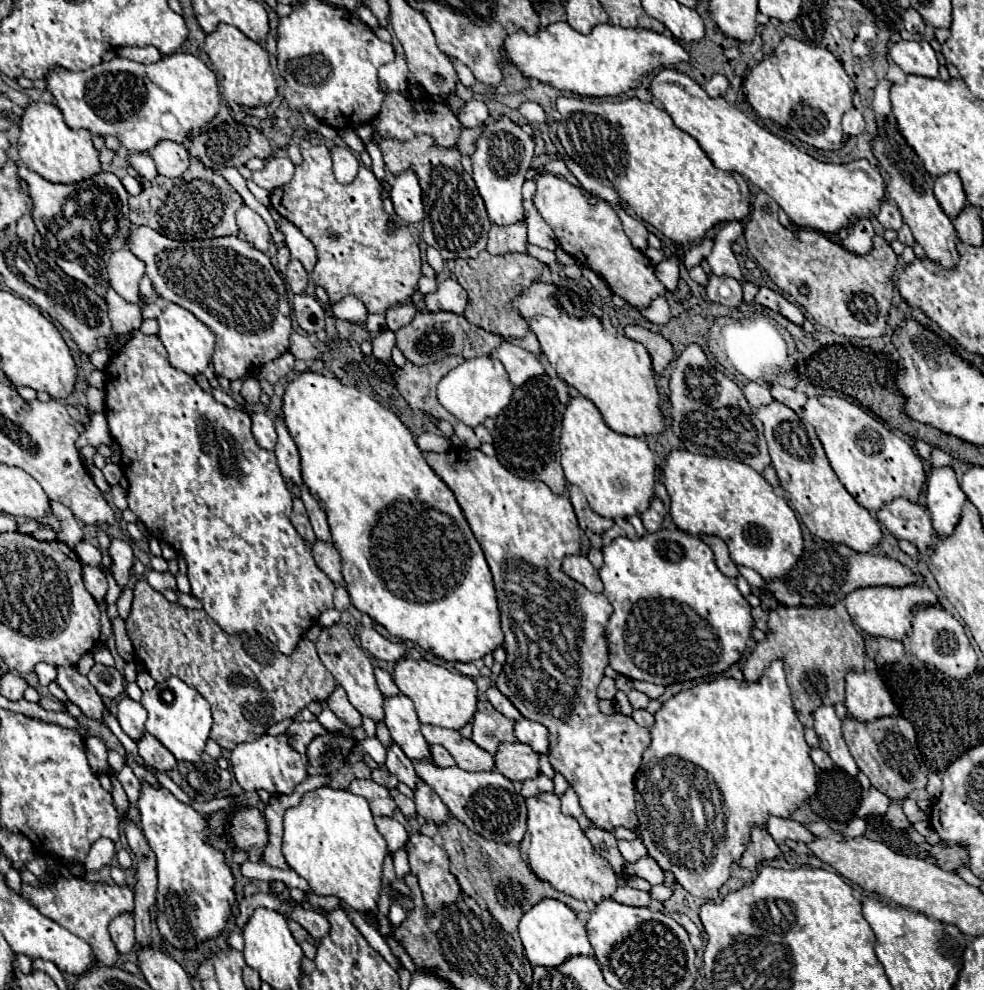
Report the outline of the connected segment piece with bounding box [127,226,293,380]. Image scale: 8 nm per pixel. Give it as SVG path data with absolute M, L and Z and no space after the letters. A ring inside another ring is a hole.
M137 226L131 232L127 248L147 264L147 276L153 280L153 288L161 298L183 306L215 334L217 346L213 354L213 366L219 376L227 380L239 380L289 350L289 334L293 328L285 284L275 272L269 258L257 248L253 248L249 242L243 242L237 236L177 242L161 236L159 232L147 226Z

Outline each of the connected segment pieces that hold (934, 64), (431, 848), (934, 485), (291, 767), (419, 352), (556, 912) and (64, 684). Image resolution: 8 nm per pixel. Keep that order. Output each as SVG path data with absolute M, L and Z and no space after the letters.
M901 40L891 46L889 54L905 74L939 78L939 62L937 62L935 50L925 40L921 40L921 42Z
M411 834L409 842L407 842L407 858L409 858L409 868L411 874L417 876L421 892L423 892L423 902L425 902L425 910L427 916L435 916L435 912L439 912L443 906L453 904L457 900L463 898L463 890L457 882L457 878L451 874L451 862L445 854L445 850L441 846L437 846L433 842L433 838L423 836L423 834Z
M933 468L927 480L927 510L931 514L931 524L937 540L945 540L953 534L961 508L967 496L957 484L955 472L951 468Z
M263 734L255 742L237 744L231 752L231 770L243 790L267 790L269 794L291 794L307 778L307 758L295 752L285 736Z
M419 312L411 324L399 328L395 332L395 346L403 352L403 356L417 364L431 364L437 360L443 360L451 354L459 354L463 358L477 358L477 356L487 356L491 350L495 350L505 338L485 332L479 326L469 324L463 316L457 316L453 312Z
M553 898L541 900L529 912L523 914L519 922L519 936L525 948L527 960L533 966L559 968L559 964L563 964L571 956L593 956L595 954L587 940L585 924L577 918L577 914L569 906Z
M57 666L55 682L65 690L69 702L77 704L87 718L101 720L101 714L107 710L101 696L91 688L87 676L81 676L75 666Z

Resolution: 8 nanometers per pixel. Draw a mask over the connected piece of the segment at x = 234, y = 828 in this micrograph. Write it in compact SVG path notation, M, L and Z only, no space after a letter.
M239 808L231 816L231 828L227 836L233 846L247 850L251 860L261 860L263 848L267 844L267 822L257 808Z

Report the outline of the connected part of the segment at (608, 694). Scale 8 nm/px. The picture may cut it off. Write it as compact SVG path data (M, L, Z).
M603 678L601 684L599 684L599 690L597 690L597 696L599 696L599 698L609 698L609 700L613 700L615 694L617 694L615 680L613 680L613 678Z

